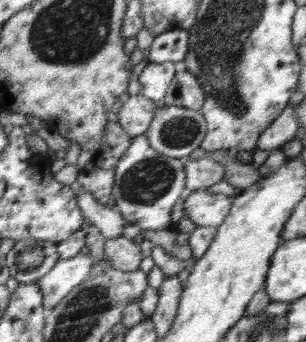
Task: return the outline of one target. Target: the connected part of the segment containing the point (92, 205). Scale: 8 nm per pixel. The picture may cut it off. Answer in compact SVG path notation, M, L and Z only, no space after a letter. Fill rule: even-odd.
M80 189L76 195L85 219L90 219L90 223L100 229L105 238L116 238L122 235L127 221L116 207L100 204L89 191L84 189Z

